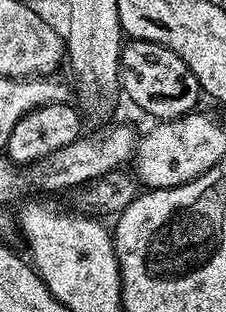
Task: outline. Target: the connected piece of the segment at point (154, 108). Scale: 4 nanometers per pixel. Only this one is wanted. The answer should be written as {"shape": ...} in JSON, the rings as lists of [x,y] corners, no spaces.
{"shape":[[[128,39],[121,46],[119,90],[125,91],[134,106],[153,115],[156,121],[171,121],[191,115],[197,110],[196,102],[202,99],[199,81],[178,53],[166,49],[166,45],[141,39]]]}

